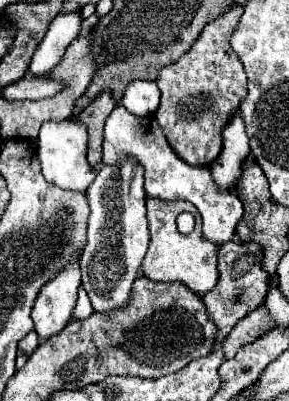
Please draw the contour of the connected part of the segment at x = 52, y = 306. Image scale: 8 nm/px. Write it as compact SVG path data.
M71 256L69 264L55 274L37 294L31 318L35 322L35 332L41 340L47 340L59 334L75 308L77 290L81 286L79 256Z

